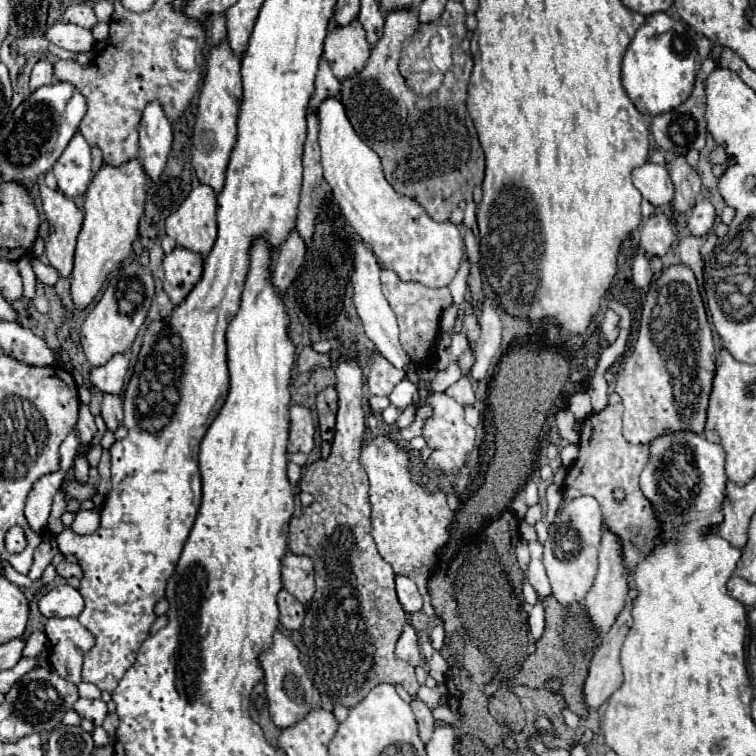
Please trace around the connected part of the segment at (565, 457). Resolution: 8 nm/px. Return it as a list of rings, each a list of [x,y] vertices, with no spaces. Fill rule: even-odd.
[[[569,444],[560,452],[562,463],[566,467],[570,467],[578,458],[579,444]]]

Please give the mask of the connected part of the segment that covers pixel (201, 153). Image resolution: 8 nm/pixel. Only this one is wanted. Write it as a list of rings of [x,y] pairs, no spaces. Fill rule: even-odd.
[[[223,40],[217,46],[211,46],[205,80],[199,94],[199,108],[197,108],[199,122],[195,122],[195,130],[193,130],[193,168],[197,172],[199,182],[211,186],[215,192],[221,192],[225,184],[225,170],[237,134],[237,114],[241,102],[239,68],[241,68],[241,60],[229,48],[227,40]]]

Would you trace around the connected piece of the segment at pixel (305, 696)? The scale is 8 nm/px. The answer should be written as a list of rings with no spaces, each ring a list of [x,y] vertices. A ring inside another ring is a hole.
[[[275,630],[271,646],[259,654],[259,664],[265,672],[265,692],[267,692],[267,700],[269,700],[269,714],[271,714],[271,720],[275,722],[275,726],[287,728],[287,726],[303,720],[305,714],[311,710],[313,682],[311,682],[305,666],[301,664],[297,646],[281,630]]]

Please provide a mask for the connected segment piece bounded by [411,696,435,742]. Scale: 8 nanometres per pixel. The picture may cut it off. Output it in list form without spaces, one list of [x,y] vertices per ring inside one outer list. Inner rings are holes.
[[[413,698],[411,700],[411,708],[415,712],[415,718],[417,718],[417,724],[419,724],[419,732],[421,732],[421,740],[427,742],[433,734],[433,728],[435,728],[435,718],[431,714],[431,710],[425,706],[425,702],[421,698]]]

